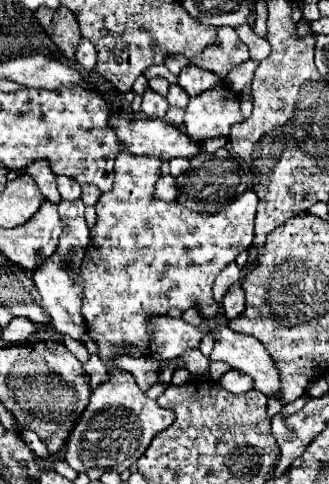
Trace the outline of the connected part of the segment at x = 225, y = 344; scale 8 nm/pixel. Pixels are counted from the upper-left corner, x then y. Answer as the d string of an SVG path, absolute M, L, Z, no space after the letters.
M216 323L214 327L210 327L210 333L216 337L216 345L214 345L214 351L210 355L210 361L226 361L232 369L236 371L242 371L246 375L252 377L252 383L254 383L254 389L262 391L266 397L268 397L268 415L276 415L282 407L278 395L280 395L280 383L278 383L278 373L276 373L276 367L272 365L272 357L268 357L268 351L264 349L264 345L252 337L252 335L244 335L244 333L236 333L232 331L226 323Z

